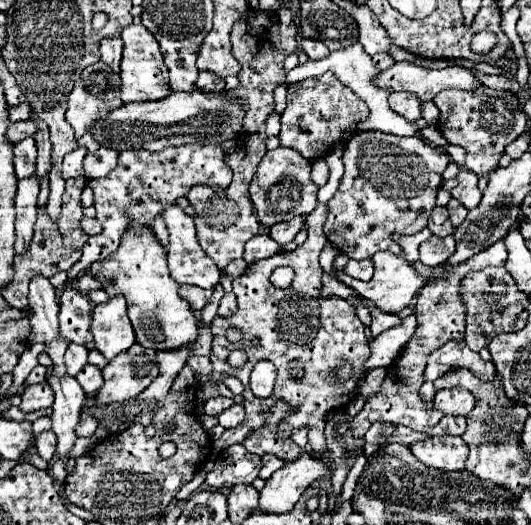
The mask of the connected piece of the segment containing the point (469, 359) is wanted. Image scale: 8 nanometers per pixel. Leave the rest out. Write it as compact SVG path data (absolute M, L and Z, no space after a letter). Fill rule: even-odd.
M449 341L429 355L423 373L425 381L435 381L437 377L445 375L451 367L467 367L483 381L491 381L495 373L495 365L491 361L483 361L479 353L471 351L463 341Z

